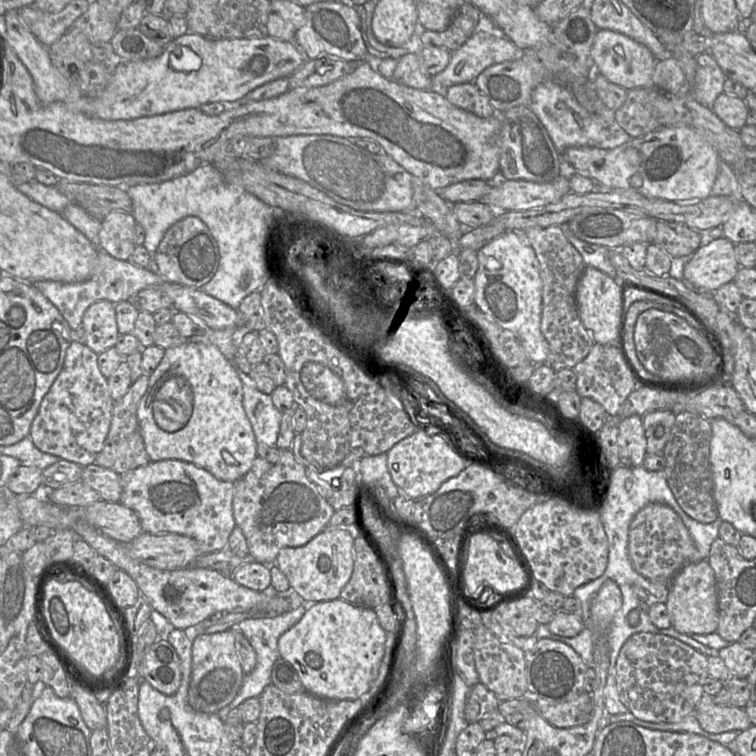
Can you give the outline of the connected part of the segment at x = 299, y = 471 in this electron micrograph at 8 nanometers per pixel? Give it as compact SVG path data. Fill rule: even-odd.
M290 449L283 450L277 463L270 463L257 457L251 469L234 486L232 501L235 523L242 529L246 538L249 554L265 565L276 565L279 552L285 547L302 547L323 531L336 512L320 493L317 486L306 474L306 467L295 460Z

